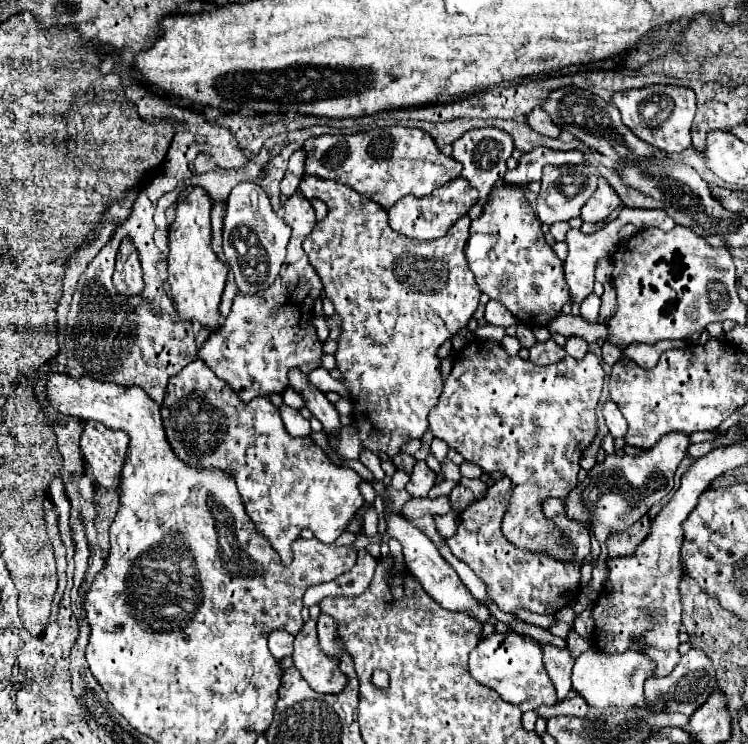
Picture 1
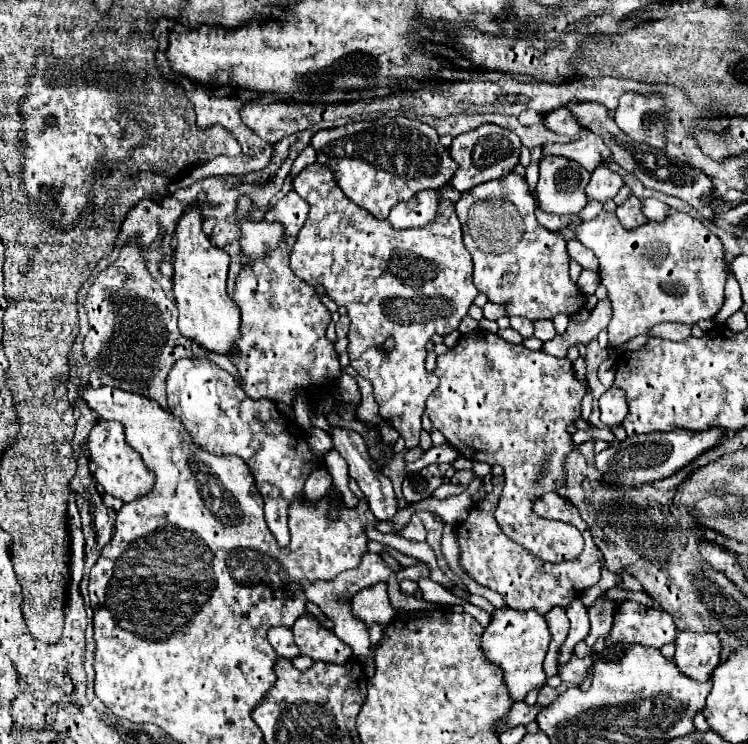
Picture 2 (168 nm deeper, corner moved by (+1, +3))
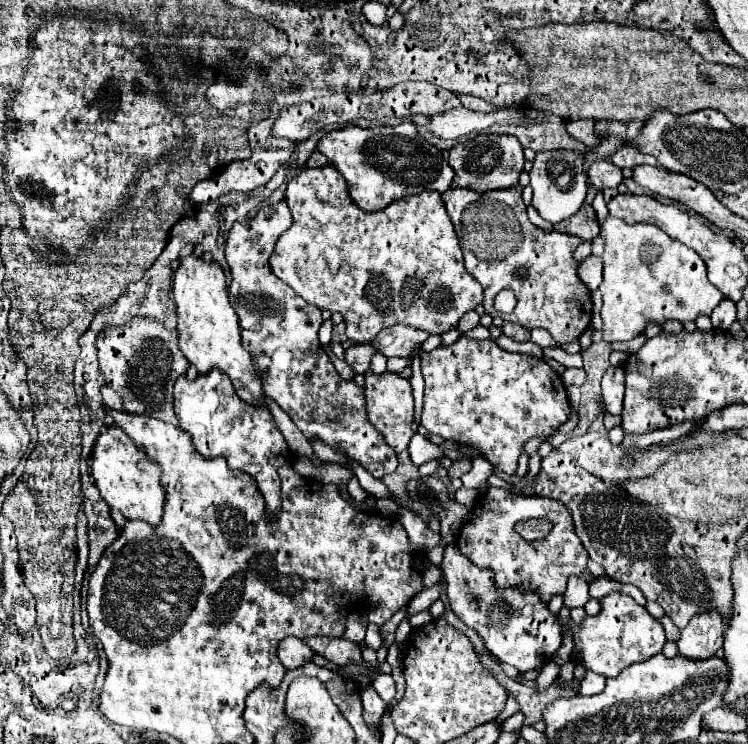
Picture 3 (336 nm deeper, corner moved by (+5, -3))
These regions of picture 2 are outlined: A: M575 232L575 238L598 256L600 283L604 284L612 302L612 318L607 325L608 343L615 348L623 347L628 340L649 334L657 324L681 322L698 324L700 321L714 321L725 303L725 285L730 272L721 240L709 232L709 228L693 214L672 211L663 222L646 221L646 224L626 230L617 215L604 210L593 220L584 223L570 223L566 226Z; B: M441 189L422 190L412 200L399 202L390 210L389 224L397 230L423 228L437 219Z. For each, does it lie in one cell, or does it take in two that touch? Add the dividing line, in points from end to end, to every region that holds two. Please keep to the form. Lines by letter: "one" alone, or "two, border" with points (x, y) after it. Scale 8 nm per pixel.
A: one
B: one

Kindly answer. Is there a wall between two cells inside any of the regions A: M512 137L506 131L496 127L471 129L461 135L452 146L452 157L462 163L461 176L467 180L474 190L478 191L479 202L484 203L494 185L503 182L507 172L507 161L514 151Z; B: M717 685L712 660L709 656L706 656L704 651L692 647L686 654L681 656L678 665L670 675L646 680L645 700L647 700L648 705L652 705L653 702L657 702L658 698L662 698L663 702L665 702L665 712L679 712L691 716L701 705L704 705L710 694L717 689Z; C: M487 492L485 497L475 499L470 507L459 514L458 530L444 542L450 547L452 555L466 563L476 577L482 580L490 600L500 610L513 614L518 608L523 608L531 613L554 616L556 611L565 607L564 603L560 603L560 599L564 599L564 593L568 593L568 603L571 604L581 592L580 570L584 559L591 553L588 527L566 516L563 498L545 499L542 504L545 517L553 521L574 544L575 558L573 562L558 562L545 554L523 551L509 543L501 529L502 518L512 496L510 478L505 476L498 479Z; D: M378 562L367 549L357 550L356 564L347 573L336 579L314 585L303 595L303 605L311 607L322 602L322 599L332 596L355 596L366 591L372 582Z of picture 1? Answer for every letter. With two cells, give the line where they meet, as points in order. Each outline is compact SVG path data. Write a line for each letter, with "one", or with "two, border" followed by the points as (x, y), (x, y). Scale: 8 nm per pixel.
A: one
B: one
C: one
D: one

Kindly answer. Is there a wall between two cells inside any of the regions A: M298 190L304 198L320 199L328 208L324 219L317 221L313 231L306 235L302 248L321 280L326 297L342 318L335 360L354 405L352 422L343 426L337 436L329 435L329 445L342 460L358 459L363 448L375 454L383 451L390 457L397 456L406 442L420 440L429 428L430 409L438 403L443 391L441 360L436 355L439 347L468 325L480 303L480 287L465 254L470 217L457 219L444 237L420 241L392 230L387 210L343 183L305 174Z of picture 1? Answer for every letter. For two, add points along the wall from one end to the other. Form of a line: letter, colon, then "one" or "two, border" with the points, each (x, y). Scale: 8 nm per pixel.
A: one

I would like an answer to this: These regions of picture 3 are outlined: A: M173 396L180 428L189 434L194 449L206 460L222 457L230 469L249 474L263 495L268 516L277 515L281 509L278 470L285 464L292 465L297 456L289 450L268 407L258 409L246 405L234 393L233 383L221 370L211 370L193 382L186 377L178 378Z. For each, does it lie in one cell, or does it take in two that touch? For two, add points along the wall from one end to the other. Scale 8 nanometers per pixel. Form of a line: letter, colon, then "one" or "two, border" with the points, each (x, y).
A: one

